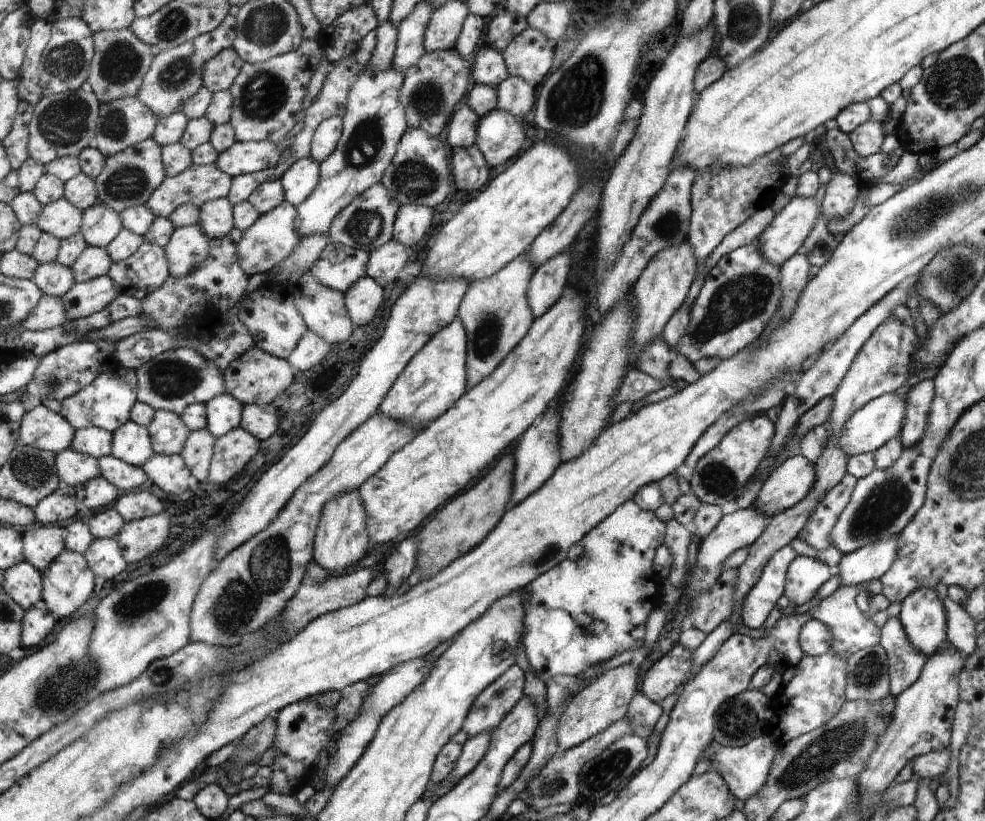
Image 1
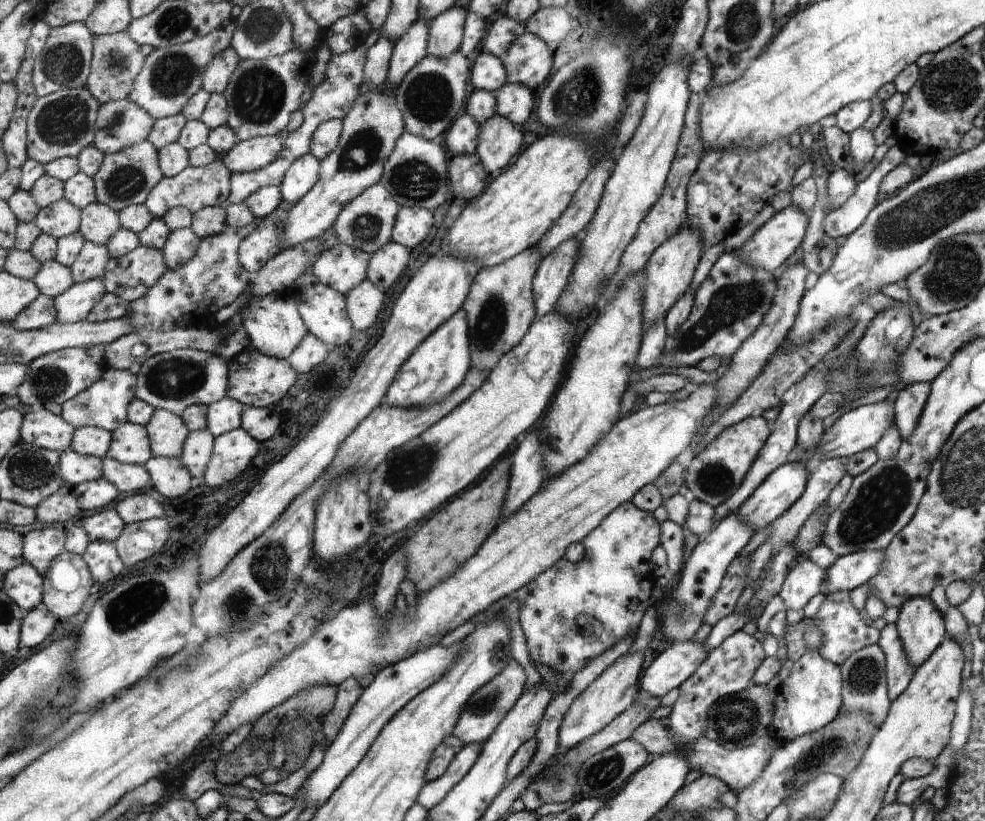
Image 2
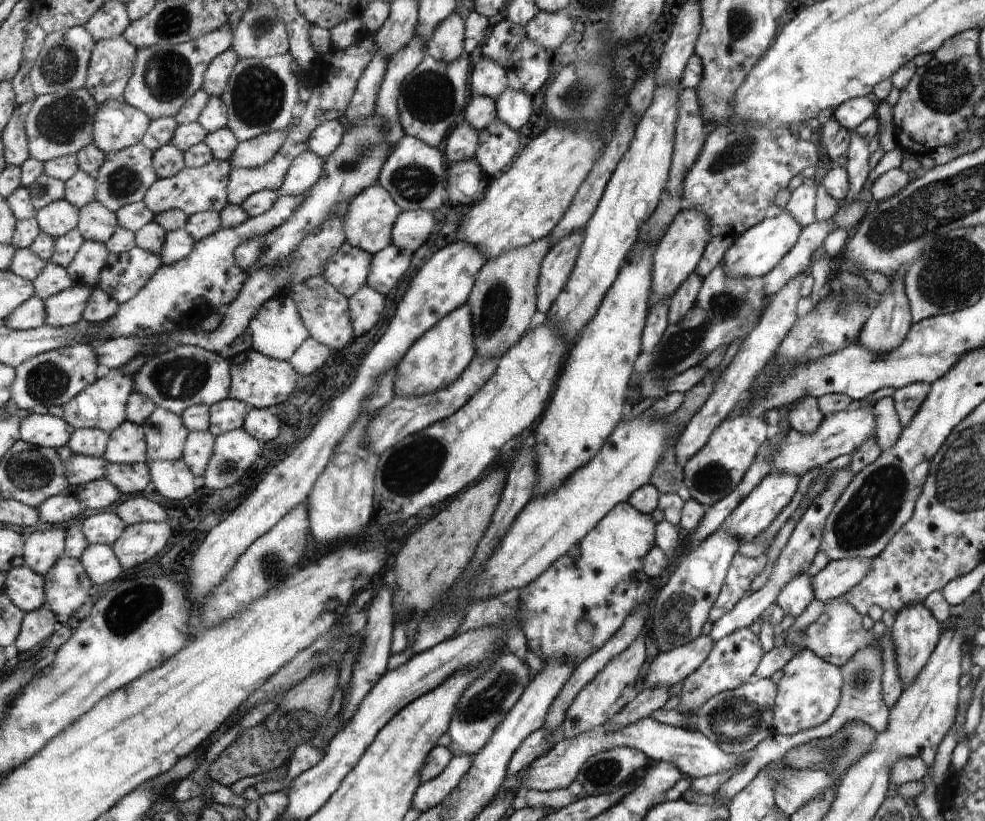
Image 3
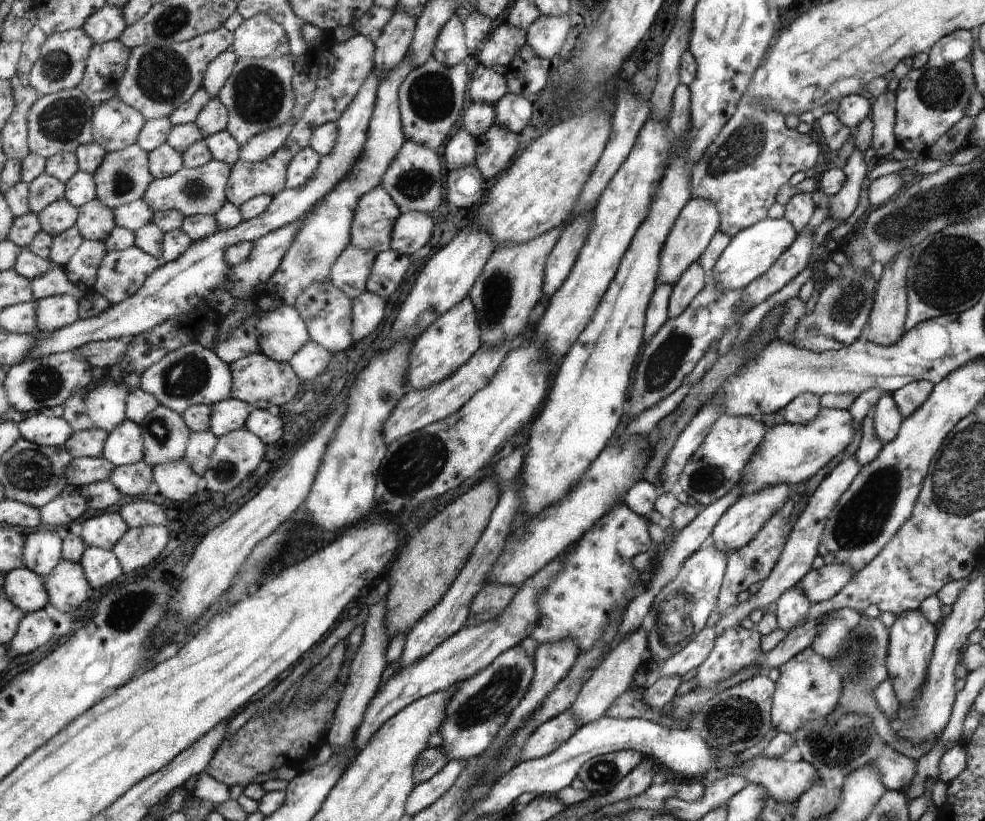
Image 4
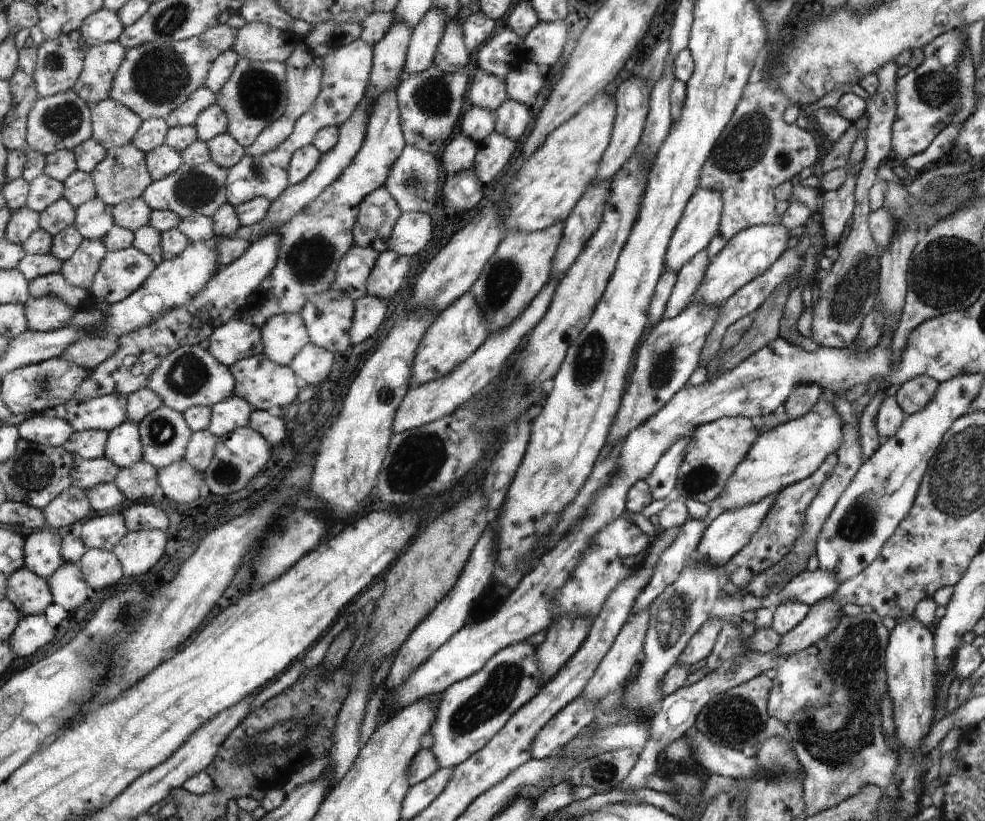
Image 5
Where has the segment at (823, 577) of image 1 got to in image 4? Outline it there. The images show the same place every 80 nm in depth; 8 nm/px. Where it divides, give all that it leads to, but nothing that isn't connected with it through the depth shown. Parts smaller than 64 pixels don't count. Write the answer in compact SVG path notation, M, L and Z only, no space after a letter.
M800 587L789 588L776 601L776 620L779 628L790 631L807 620L812 602Z

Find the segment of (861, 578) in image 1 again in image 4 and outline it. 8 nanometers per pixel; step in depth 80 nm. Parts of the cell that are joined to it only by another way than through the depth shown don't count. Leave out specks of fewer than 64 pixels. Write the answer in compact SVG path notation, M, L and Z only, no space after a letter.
M832 563L819 569L810 569L795 586L805 592L810 602L818 604L836 596L849 583L853 574L850 567Z

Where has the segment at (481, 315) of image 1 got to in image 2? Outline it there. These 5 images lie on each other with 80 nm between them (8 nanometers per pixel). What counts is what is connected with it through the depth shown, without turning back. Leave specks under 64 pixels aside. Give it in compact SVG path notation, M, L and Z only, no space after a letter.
M536 244L532 249L523 250L500 265L478 272L462 308L467 314L471 370L477 368L486 374L492 372L501 358L520 344L529 332L537 314L533 282L542 260L544 254L541 246Z

